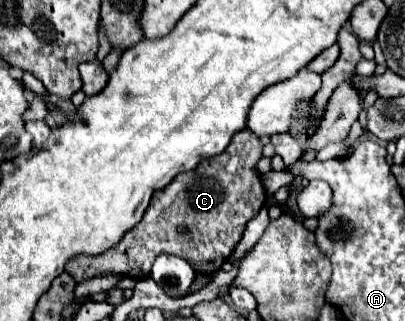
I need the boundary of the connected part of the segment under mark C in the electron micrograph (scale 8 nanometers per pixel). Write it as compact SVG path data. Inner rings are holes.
M242 129L232 137L224 153L204 159L196 169L176 175L170 185L156 191L142 221L130 229L116 247L96 257L78 255L68 261L66 271L78 283L106 271L132 279L144 279L152 269L156 253L164 251L186 259L194 265L196 273L214 275L240 243L246 223L264 207L266 193L260 175L256 173L260 157L260 139L250 129ZM178 225L186 225L188 233L178 233Z

